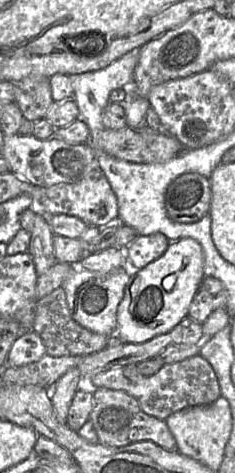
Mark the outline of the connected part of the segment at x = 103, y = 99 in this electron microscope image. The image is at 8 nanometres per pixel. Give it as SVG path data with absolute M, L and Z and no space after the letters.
M135 48L103 69L69 75L73 86L73 99L78 105L80 118L86 122L92 136L97 136L99 132L105 129L103 114L110 102L110 93L117 88L131 87L139 53L140 48Z

